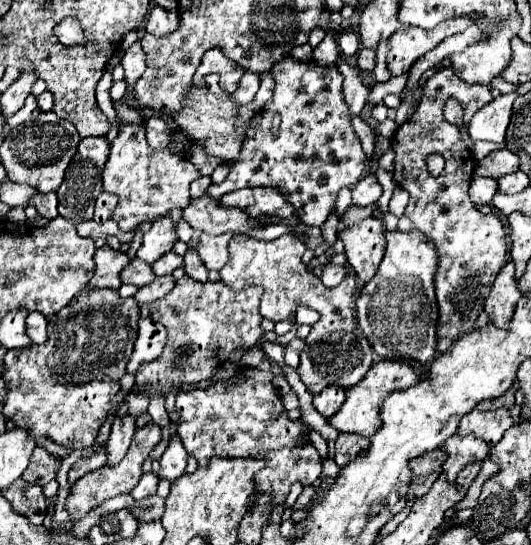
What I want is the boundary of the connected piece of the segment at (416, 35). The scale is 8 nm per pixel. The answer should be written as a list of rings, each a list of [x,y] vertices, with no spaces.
[[[459,16],[453,20],[445,20],[439,26],[431,30],[421,28],[399,28],[389,38],[389,54],[387,54],[387,68],[391,76],[399,76],[417,62],[423,54],[433,50],[437,44],[441,44],[445,38],[463,32],[467,26],[471,26],[475,20],[469,16]]]

